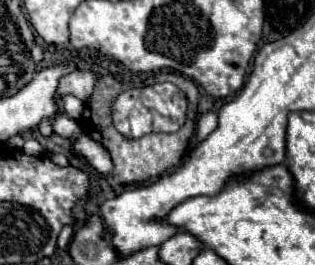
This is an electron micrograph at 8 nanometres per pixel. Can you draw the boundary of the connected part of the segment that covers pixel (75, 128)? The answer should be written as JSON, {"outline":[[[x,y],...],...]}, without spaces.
{"outline":[[[57,113],[55,115],[55,119],[53,119],[53,131],[57,135],[61,135],[61,137],[73,137],[73,139],[75,139],[75,135],[81,135],[79,123],[75,119],[67,117],[65,113]]]}

